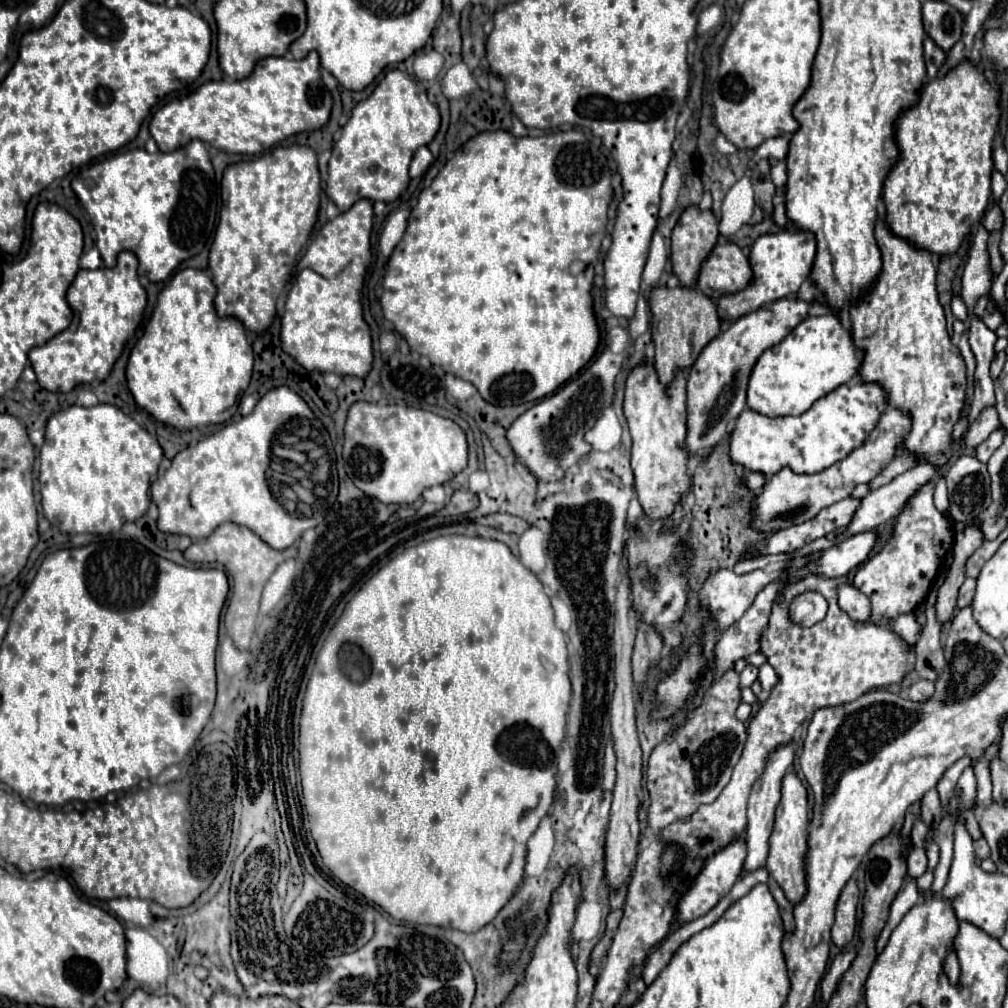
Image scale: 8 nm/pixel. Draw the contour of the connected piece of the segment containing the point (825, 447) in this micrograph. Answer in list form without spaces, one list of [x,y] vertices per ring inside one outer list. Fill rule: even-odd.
[[[855,383],[853,387],[841,385],[817,399],[809,411],[797,417],[771,419],[757,411],[743,409],[729,435],[729,457],[747,471],[759,471],[765,477],[771,477],[781,467],[789,467],[795,473],[817,473],[845,459],[849,451],[865,443],[869,431],[877,425],[885,409],[885,391],[877,383]]]

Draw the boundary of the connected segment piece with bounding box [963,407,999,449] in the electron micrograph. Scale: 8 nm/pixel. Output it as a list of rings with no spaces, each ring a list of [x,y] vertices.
[[[989,407],[985,409],[967,429],[965,437],[963,437],[963,443],[965,447],[969,449],[975,449],[977,445],[981,445],[995,429],[999,427],[999,415],[997,415],[997,409],[995,407]]]

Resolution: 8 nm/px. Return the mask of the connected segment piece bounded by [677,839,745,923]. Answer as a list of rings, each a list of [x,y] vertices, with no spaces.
[[[741,839],[729,843],[725,849],[721,849],[713,857],[709,857],[705,861],[705,865],[703,865],[703,871],[693,879],[689,891],[685,891],[683,897],[679,899],[679,905],[677,905],[677,921],[679,923],[693,921],[693,919],[705,915],[709,909],[713,909],[731,891],[731,887],[739,879],[741,869],[743,869],[743,861],[745,861],[745,841],[741,841]]]

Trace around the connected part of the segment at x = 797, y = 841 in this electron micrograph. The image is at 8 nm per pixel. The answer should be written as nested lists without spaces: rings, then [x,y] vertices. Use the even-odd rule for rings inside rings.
[[[789,771],[781,781],[781,801],[775,811],[775,827],[769,839],[769,857],[765,869],[781,885],[791,903],[799,903],[807,891],[805,885],[805,855],[807,855],[807,791],[795,771]]]

